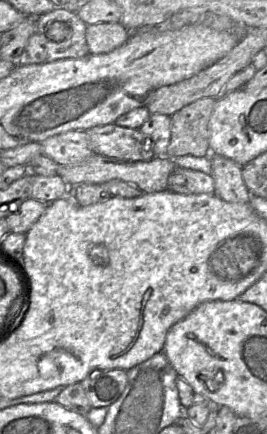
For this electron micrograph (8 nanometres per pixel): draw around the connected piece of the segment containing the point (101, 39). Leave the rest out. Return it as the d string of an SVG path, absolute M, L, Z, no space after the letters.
M120 22L87 25L86 41L90 54L109 53L122 46L131 32Z

